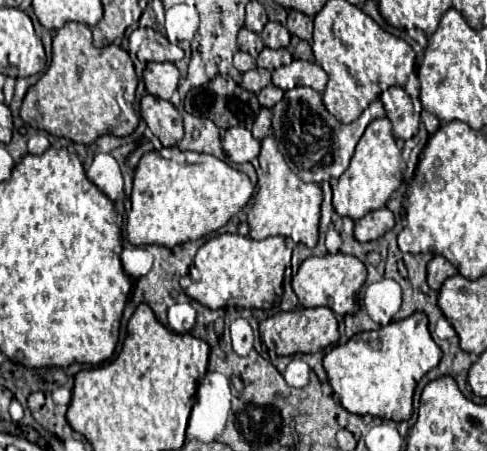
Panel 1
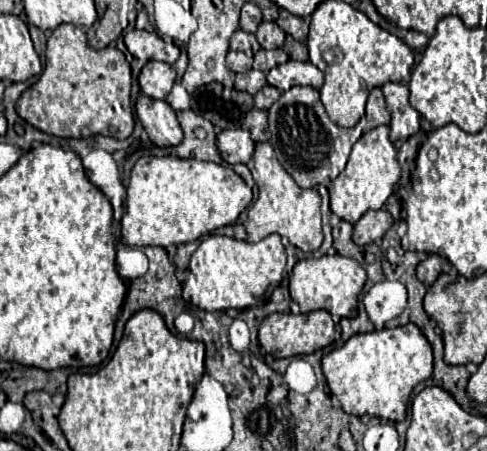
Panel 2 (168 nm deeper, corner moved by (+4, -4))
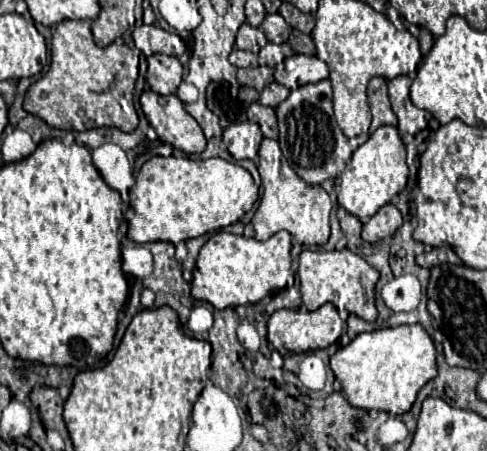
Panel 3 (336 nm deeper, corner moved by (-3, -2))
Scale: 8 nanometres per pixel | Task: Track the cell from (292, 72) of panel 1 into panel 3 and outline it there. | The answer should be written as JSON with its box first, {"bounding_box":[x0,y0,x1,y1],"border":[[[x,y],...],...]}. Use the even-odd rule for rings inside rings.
{"bounding_box":[274,54,328,90],"border":[[[294,54],[274,68],[274,78],[276,78],[276,82],[284,84],[286,88],[294,90],[298,86],[320,82],[320,80],[328,78],[328,66],[322,60],[318,60],[316,56]]]}

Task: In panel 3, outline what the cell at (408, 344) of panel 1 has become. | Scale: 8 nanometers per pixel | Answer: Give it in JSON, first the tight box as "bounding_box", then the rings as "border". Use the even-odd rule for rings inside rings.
{"bounding_box":[330,324,436,416],"border":[[[406,324],[406,326],[396,326],[396,328],[378,328],[374,332],[358,334],[346,348],[338,350],[330,358],[330,368],[336,376],[336,380],[340,382],[342,392],[346,392],[350,406],[364,408],[364,410],[382,410],[386,414],[402,416],[412,408],[420,388],[436,376],[436,348],[420,324]]]}

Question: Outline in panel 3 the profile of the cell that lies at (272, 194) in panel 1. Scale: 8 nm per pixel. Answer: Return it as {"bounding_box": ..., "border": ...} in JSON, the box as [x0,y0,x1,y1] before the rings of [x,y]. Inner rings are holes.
{"bounding_box":[252,138,330,246],"border":[[[264,138],[260,144],[257,156],[257,169],[262,178],[262,196],[260,206],[252,218],[254,226],[254,238],[256,240],[268,240],[280,230],[288,230],[300,244],[306,246],[322,246],[330,238],[330,196],[322,186],[310,186],[306,184],[288,164],[288,160],[282,156],[280,146],[276,140]]]}

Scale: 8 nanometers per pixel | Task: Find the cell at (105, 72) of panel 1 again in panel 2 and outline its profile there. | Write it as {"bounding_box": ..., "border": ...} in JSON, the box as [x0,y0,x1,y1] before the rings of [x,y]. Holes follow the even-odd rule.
{"bounding_box":[17,24,133,140],"border":[[[61,24],[53,30],[53,34],[47,40],[43,74],[17,100],[17,114],[31,126],[59,138],[89,138],[95,134],[103,134],[113,136],[117,140],[125,140],[133,132],[129,90],[131,90],[131,66],[121,50],[117,50],[115,46],[93,50],[87,44],[83,28],[75,24]]]}

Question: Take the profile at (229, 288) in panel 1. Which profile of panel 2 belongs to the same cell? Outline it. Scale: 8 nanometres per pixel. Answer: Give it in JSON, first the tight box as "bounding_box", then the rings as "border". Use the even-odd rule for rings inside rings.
{"bounding_box":[182,234,287,310],"border":[[[271,234],[261,242],[245,242],[229,236],[207,236],[191,256],[185,271],[182,298],[201,310],[243,310],[263,304],[275,286],[282,281],[287,256],[279,234]]]}

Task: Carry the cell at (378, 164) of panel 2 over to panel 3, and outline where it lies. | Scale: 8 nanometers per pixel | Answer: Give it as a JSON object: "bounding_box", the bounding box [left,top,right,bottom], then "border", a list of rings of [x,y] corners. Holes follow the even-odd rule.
{"bounding_box":[337,126,408,222],"border":[[[380,126],[370,138],[356,148],[350,164],[346,164],[342,176],[338,178],[337,200],[350,214],[358,216],[360,222],[368,222],[382,206],[400,194],[406,187],[408,166],[406,166],[406,148],[394,126]]]}

